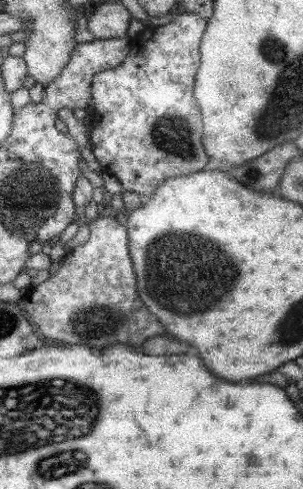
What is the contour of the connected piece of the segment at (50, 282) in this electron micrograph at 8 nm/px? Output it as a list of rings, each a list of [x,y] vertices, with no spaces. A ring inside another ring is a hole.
[[[111,216],[90,221],[89,229],[88,241],[65,254],[58,273],[36,287],[31,286],[20,303],[46,339],[62,341],[66,345],[84,341],[96,349],[116,343],[142,345],[148,337],[162,333],[164,327],[136,293],[136,277],[128,253],[129,231]],[[106,325],[110,329],[120,327],[132,331],[104,331]]]

